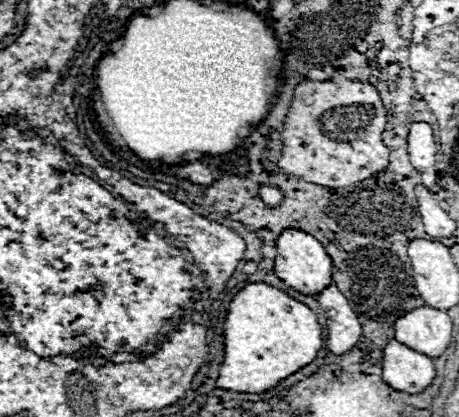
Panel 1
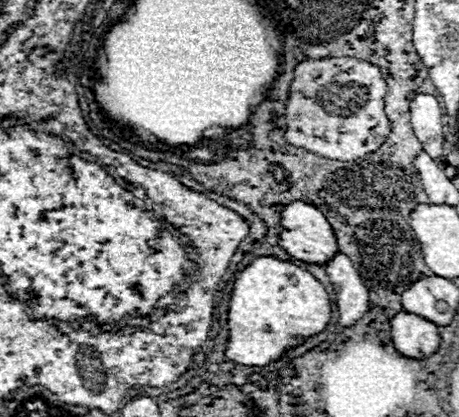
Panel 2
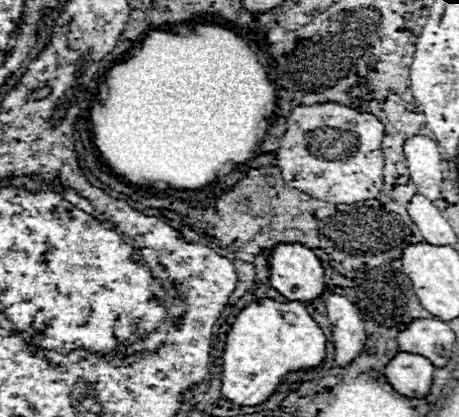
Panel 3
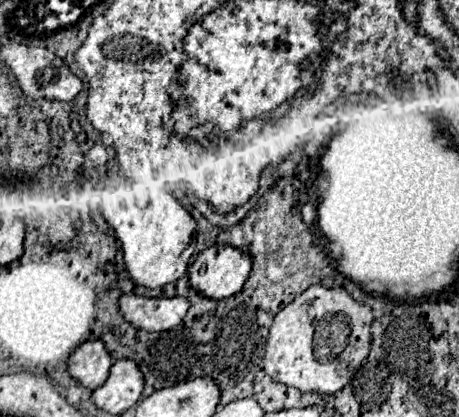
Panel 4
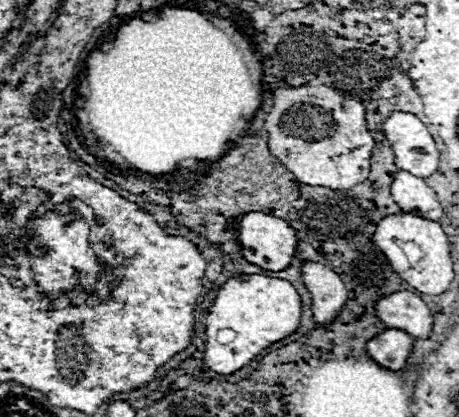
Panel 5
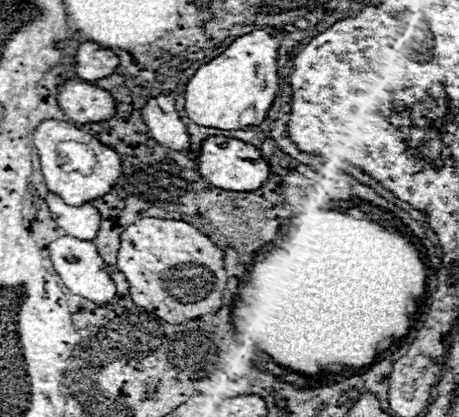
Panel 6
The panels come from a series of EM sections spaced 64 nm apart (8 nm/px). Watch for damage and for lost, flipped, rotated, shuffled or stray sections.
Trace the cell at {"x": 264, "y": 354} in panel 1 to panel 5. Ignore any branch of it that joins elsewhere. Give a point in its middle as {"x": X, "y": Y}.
{"x": 261, "y": 311}

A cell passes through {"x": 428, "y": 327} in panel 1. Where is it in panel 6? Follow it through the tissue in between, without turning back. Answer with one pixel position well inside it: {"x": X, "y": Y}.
{"x": 83, "y": 101}

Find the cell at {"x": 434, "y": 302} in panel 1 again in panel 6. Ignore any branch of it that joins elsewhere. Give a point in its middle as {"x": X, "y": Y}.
{"x": 75, "y": 187}

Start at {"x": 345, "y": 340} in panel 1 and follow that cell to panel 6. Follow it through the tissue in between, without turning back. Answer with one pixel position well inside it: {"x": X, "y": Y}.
{"x": 167, "y": 129}

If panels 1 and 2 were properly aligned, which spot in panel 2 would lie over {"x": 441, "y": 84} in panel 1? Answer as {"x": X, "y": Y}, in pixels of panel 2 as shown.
{"x": 447, "y": 56}

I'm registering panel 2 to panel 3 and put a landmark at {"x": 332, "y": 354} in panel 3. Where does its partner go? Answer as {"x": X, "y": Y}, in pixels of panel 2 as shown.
{"x": 332, "y": 309}

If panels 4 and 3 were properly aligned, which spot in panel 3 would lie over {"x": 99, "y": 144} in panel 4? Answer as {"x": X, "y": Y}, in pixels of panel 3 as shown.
{"x": 184, "y": 399}

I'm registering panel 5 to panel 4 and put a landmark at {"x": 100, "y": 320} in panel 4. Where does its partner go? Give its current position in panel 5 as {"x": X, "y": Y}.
{"x": 350, "y": 352}

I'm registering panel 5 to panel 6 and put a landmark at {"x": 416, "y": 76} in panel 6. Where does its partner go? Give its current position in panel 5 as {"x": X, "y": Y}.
{"x": 70, "y": 303}

